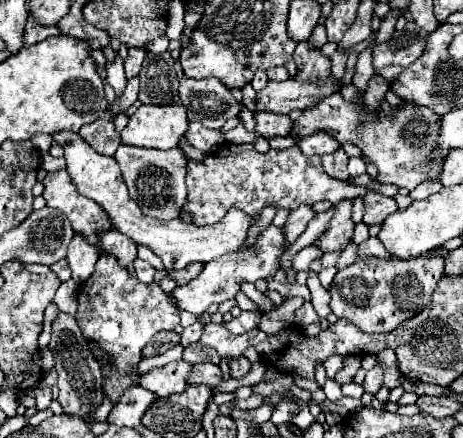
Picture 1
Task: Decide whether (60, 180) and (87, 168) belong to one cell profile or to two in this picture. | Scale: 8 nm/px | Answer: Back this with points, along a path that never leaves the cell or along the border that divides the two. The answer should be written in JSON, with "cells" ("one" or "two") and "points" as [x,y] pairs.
{"cells":"two","points":[[67,168],[74,185],[76,185],[77,192],[99,203],[112,220],[113,228]]}

